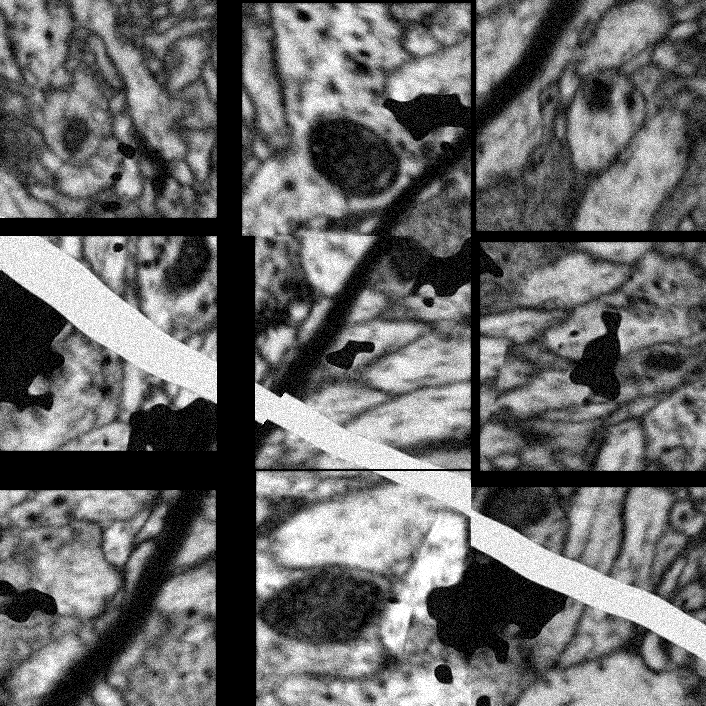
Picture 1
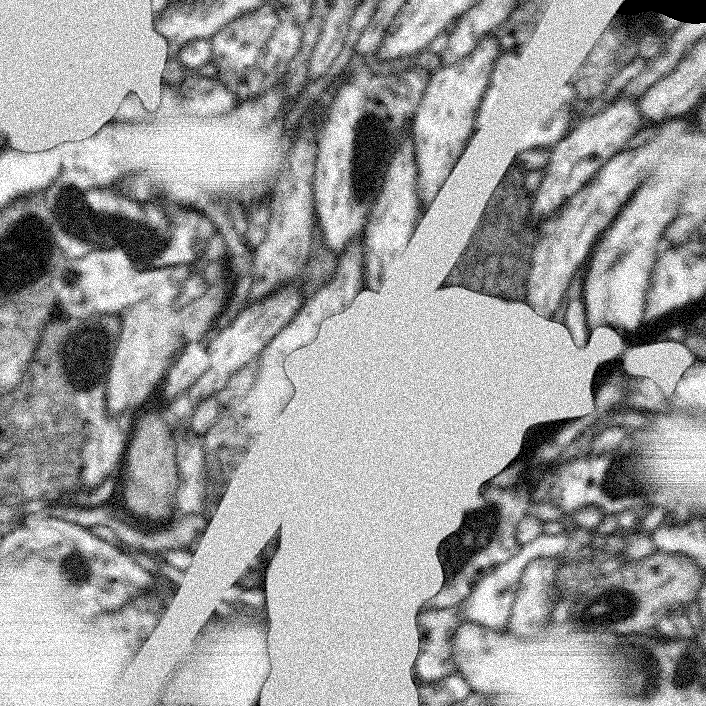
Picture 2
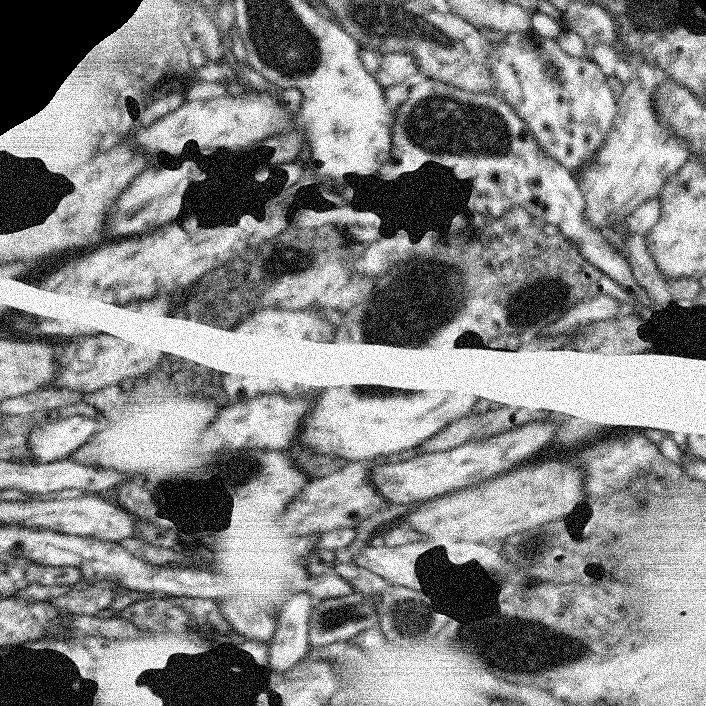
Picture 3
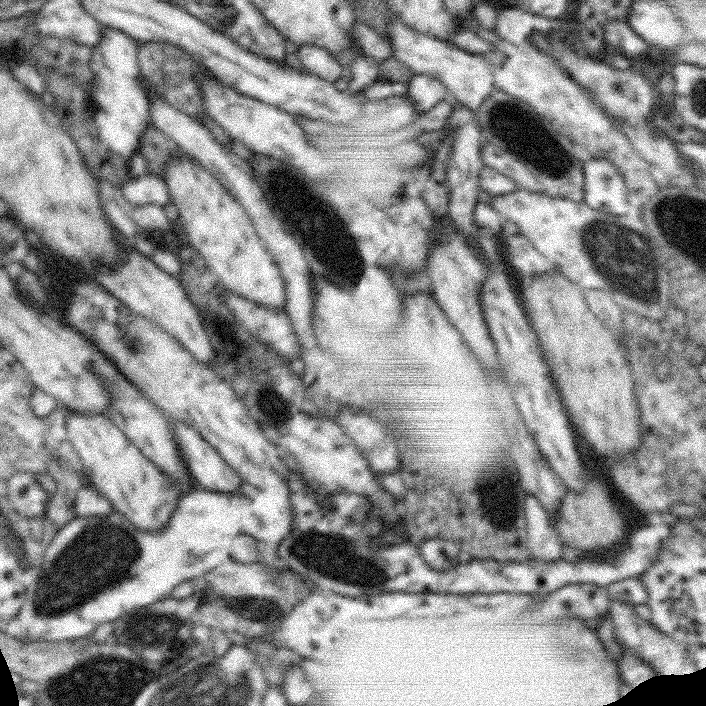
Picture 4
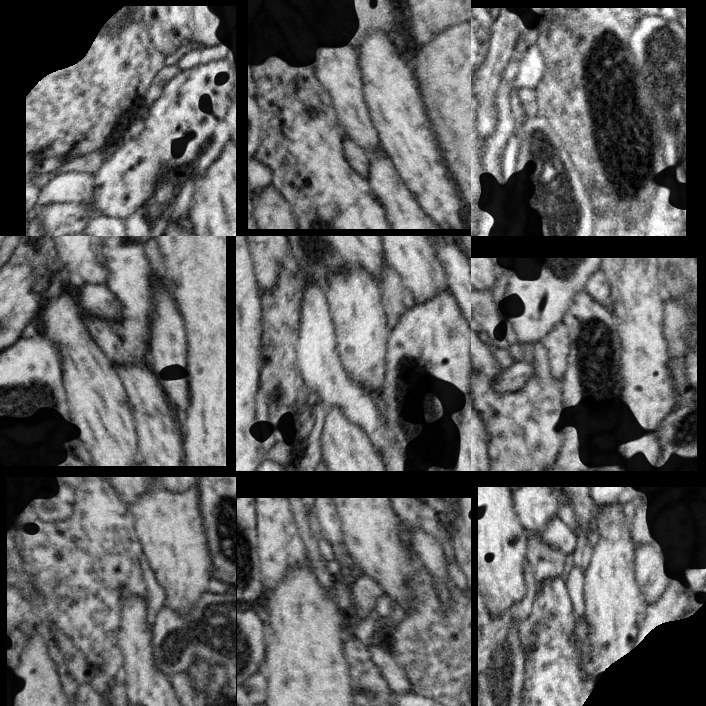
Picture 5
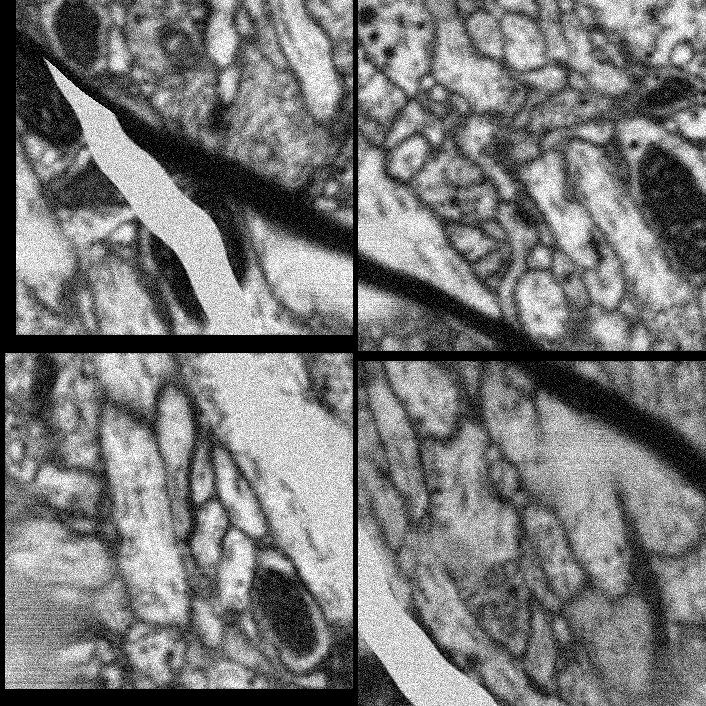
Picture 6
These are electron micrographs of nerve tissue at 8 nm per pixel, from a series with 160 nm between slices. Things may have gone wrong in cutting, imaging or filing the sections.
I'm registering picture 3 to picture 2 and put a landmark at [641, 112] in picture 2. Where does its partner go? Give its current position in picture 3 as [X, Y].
[10, 377]

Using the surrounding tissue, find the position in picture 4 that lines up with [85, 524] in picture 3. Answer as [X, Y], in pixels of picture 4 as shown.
[223, 83]

